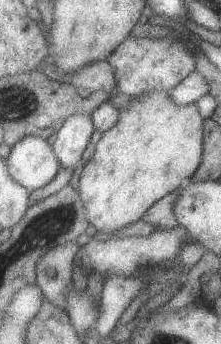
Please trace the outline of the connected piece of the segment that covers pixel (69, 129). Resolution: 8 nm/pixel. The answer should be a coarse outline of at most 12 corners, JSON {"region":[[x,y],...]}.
{"region":[[93,115],[68,119],[54,144],[63,169],[77,169],[96,130]]}

